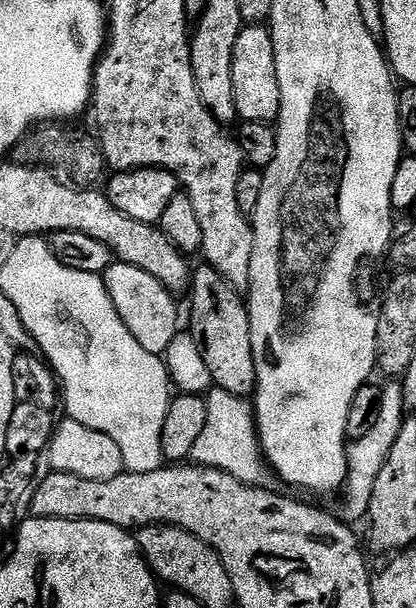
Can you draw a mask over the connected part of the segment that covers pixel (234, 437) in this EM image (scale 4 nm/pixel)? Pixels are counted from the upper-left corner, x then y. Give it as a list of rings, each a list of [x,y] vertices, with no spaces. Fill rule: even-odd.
[[[214,387],[205,392],[208,418],[196,446],[192,448],[190,459],[199,467],[211,467],[217,471],[236,477],[249,487],[263,487],[265,491],[278,491],[280,480],[270,468],[266,455],[262,452],[262,443],[258,439],[258,425],[254,409],[249,398],[233,395],[224,389]]]

